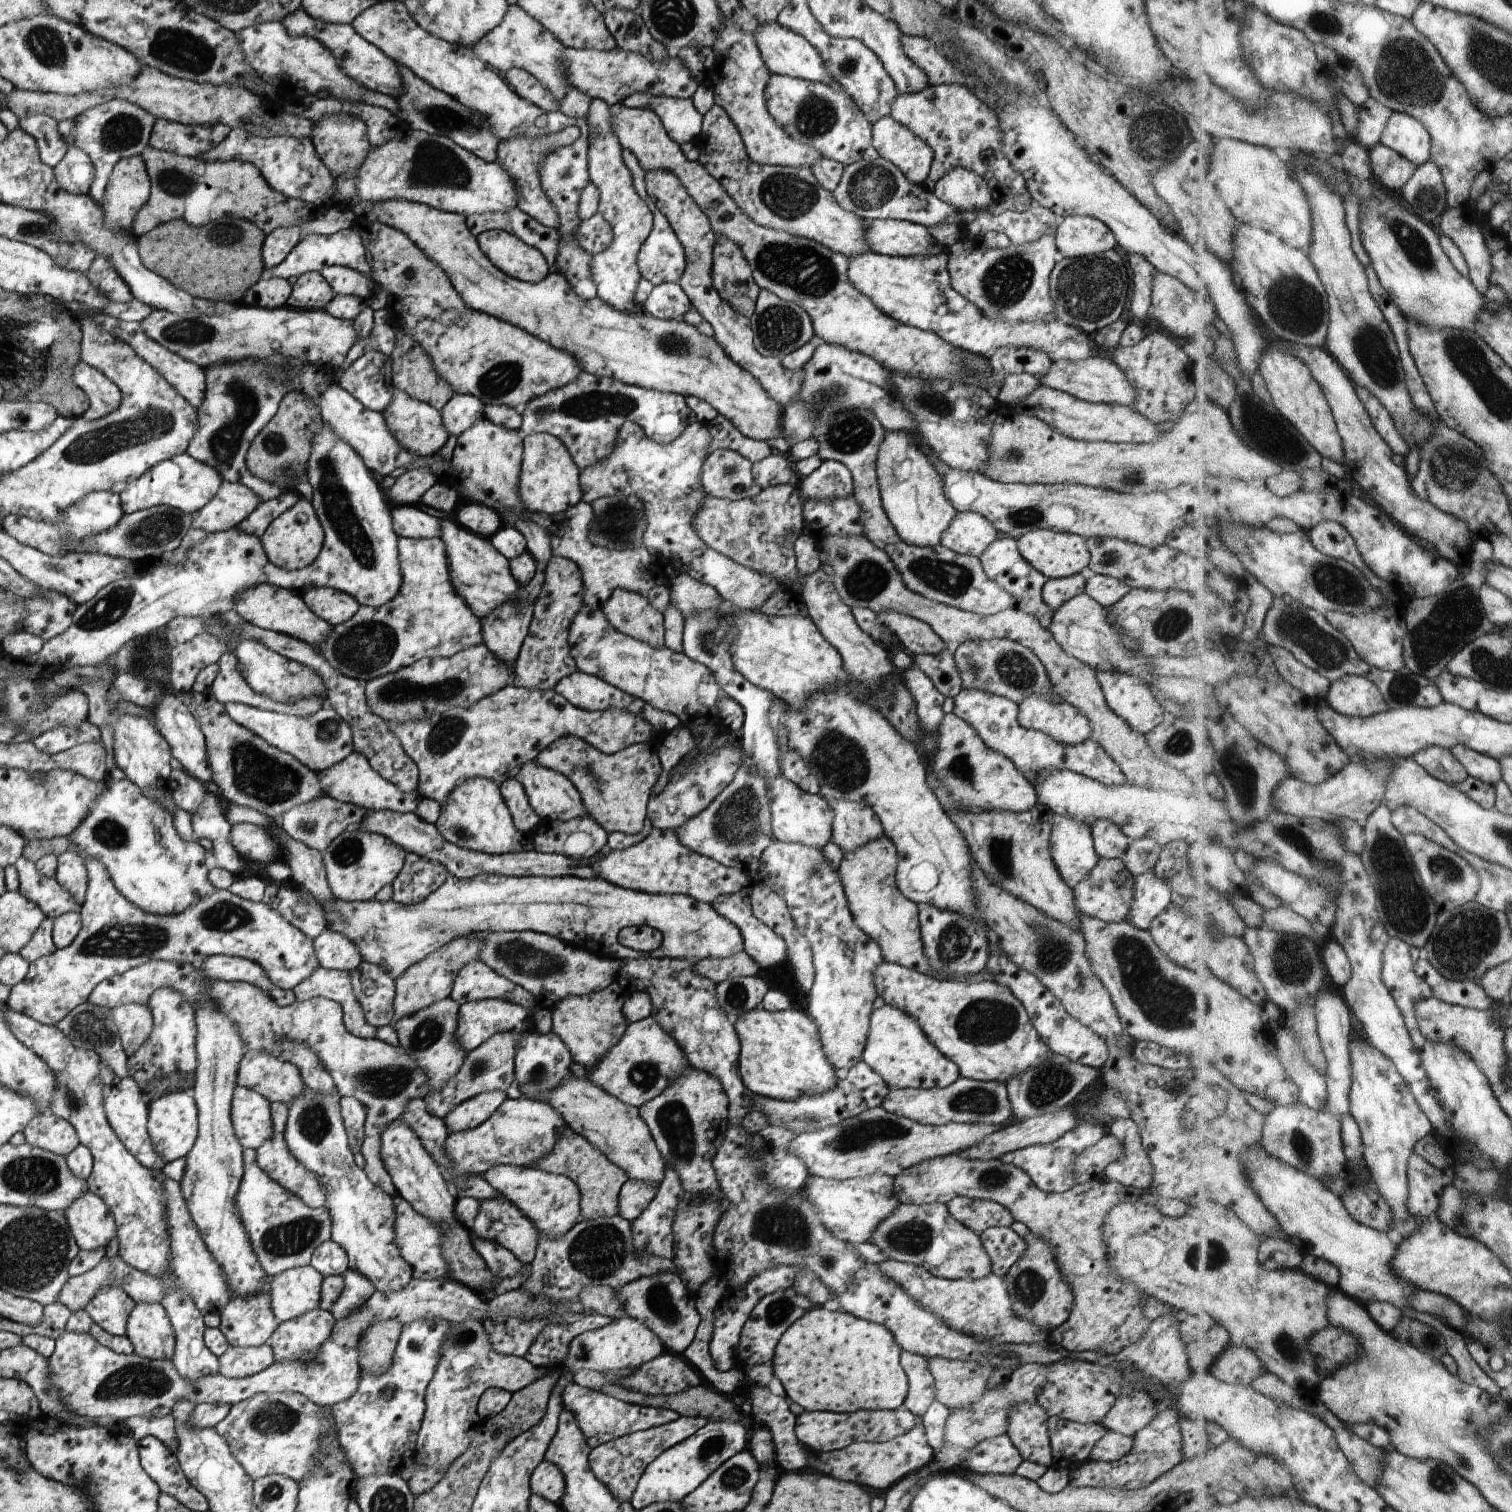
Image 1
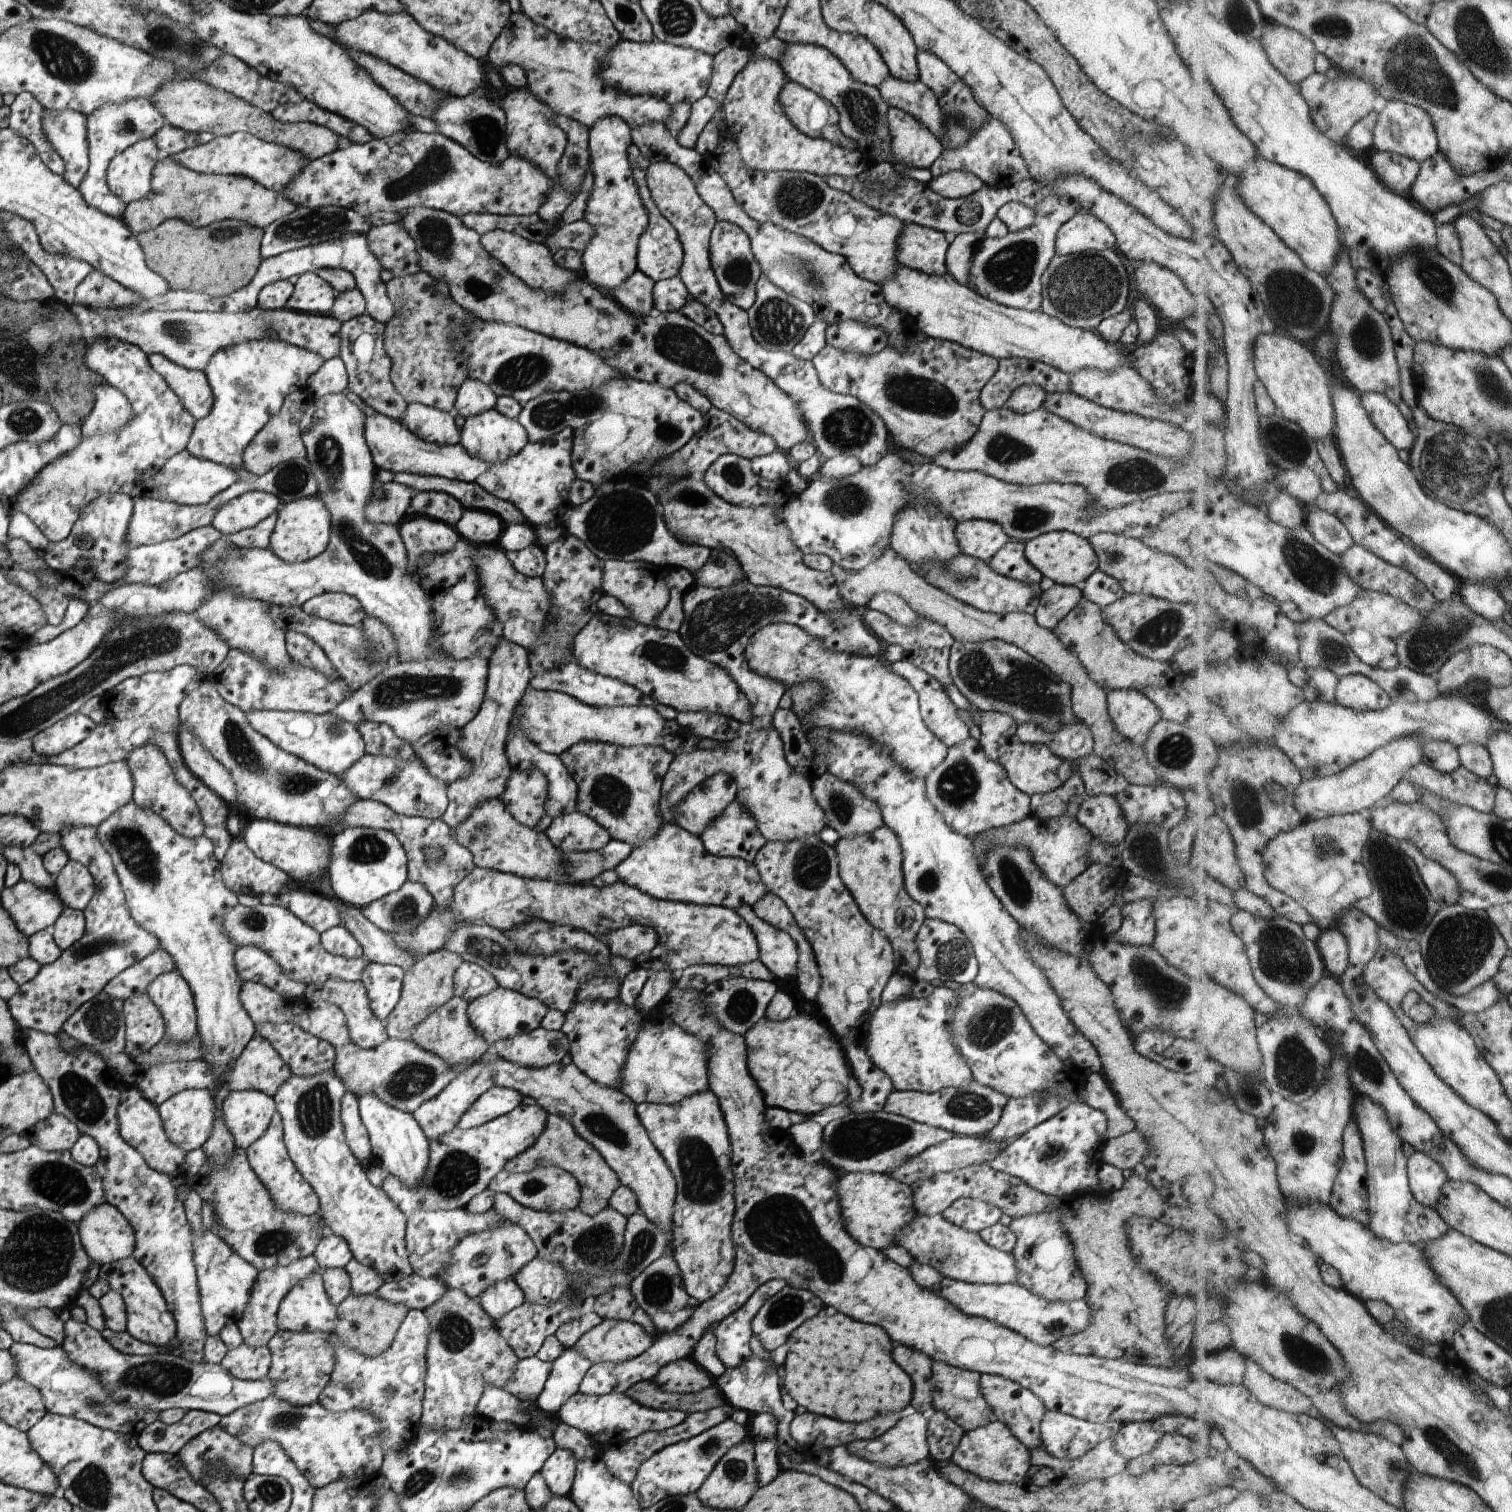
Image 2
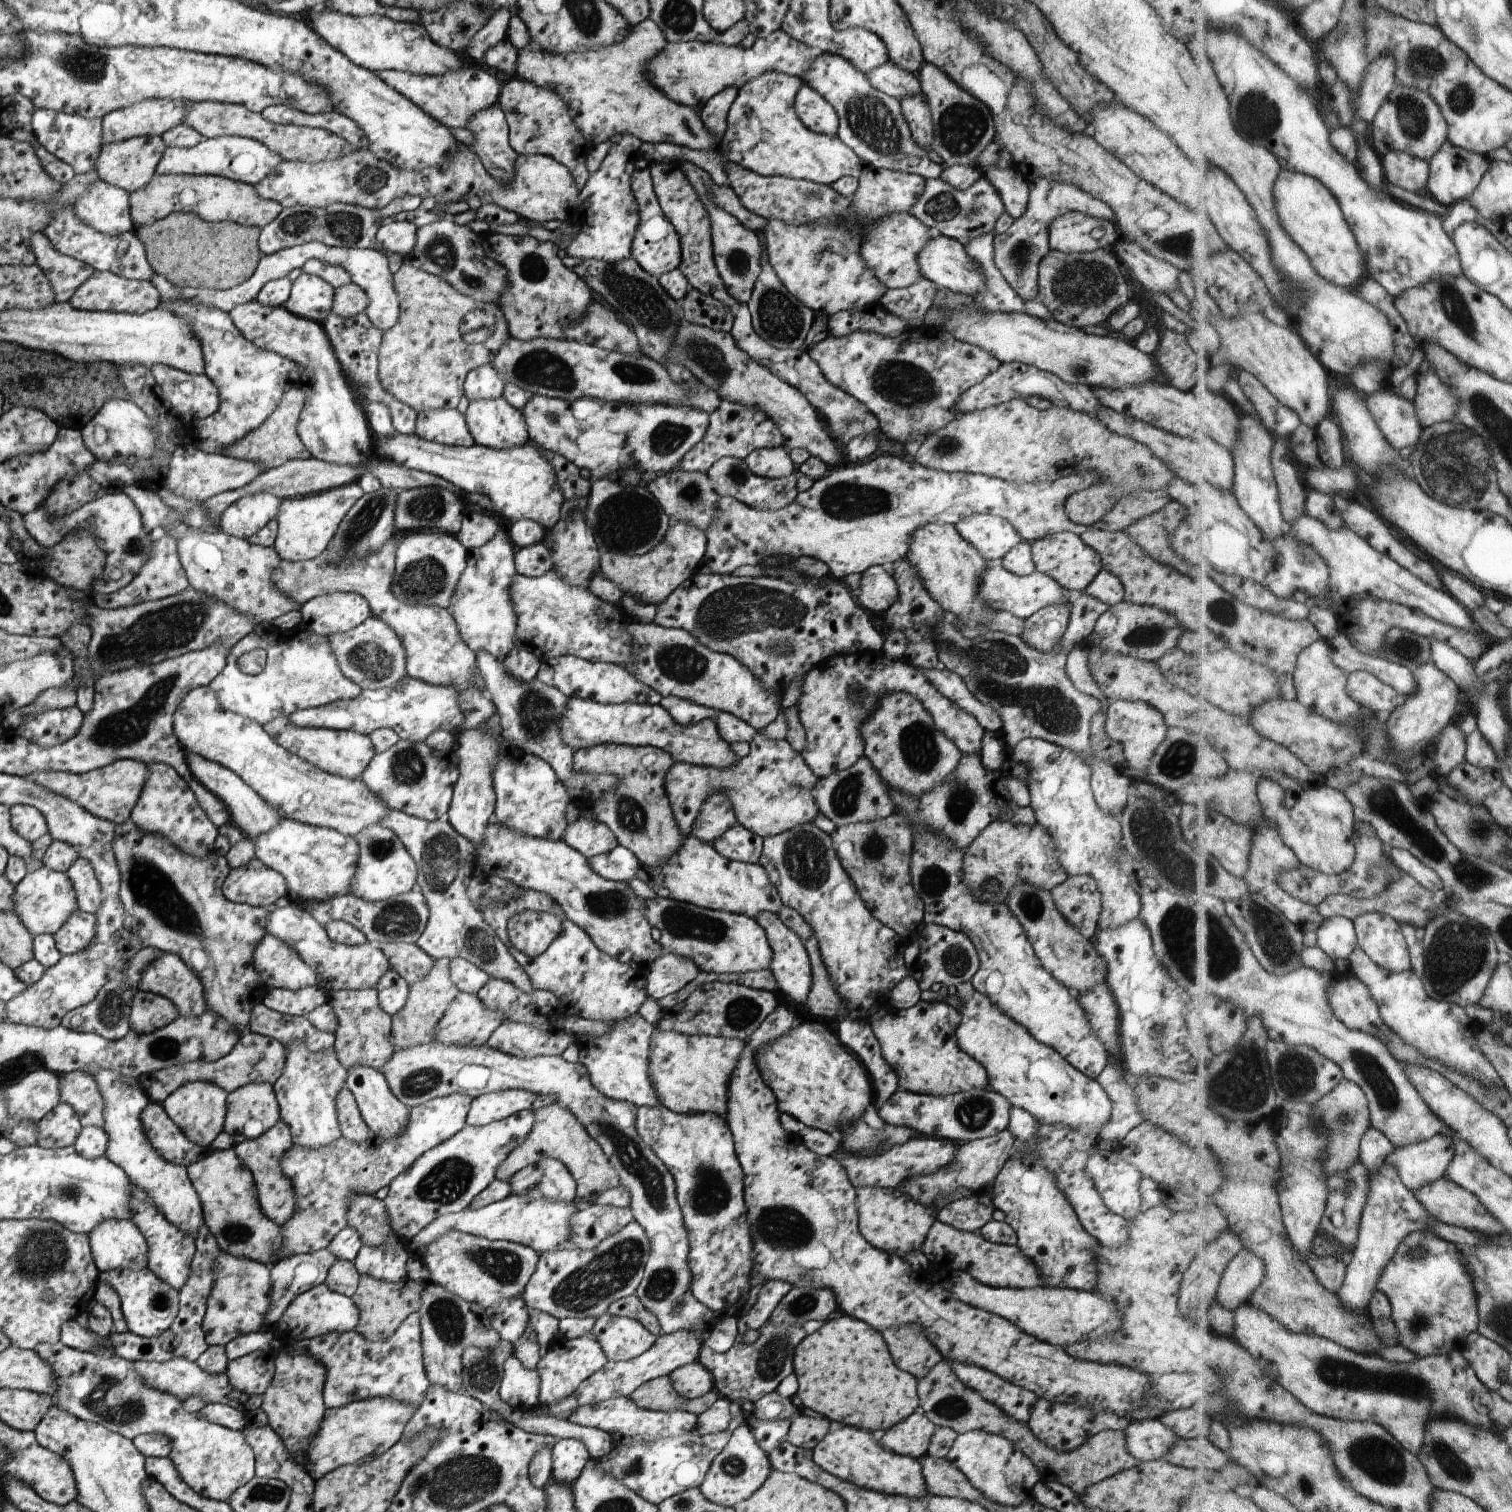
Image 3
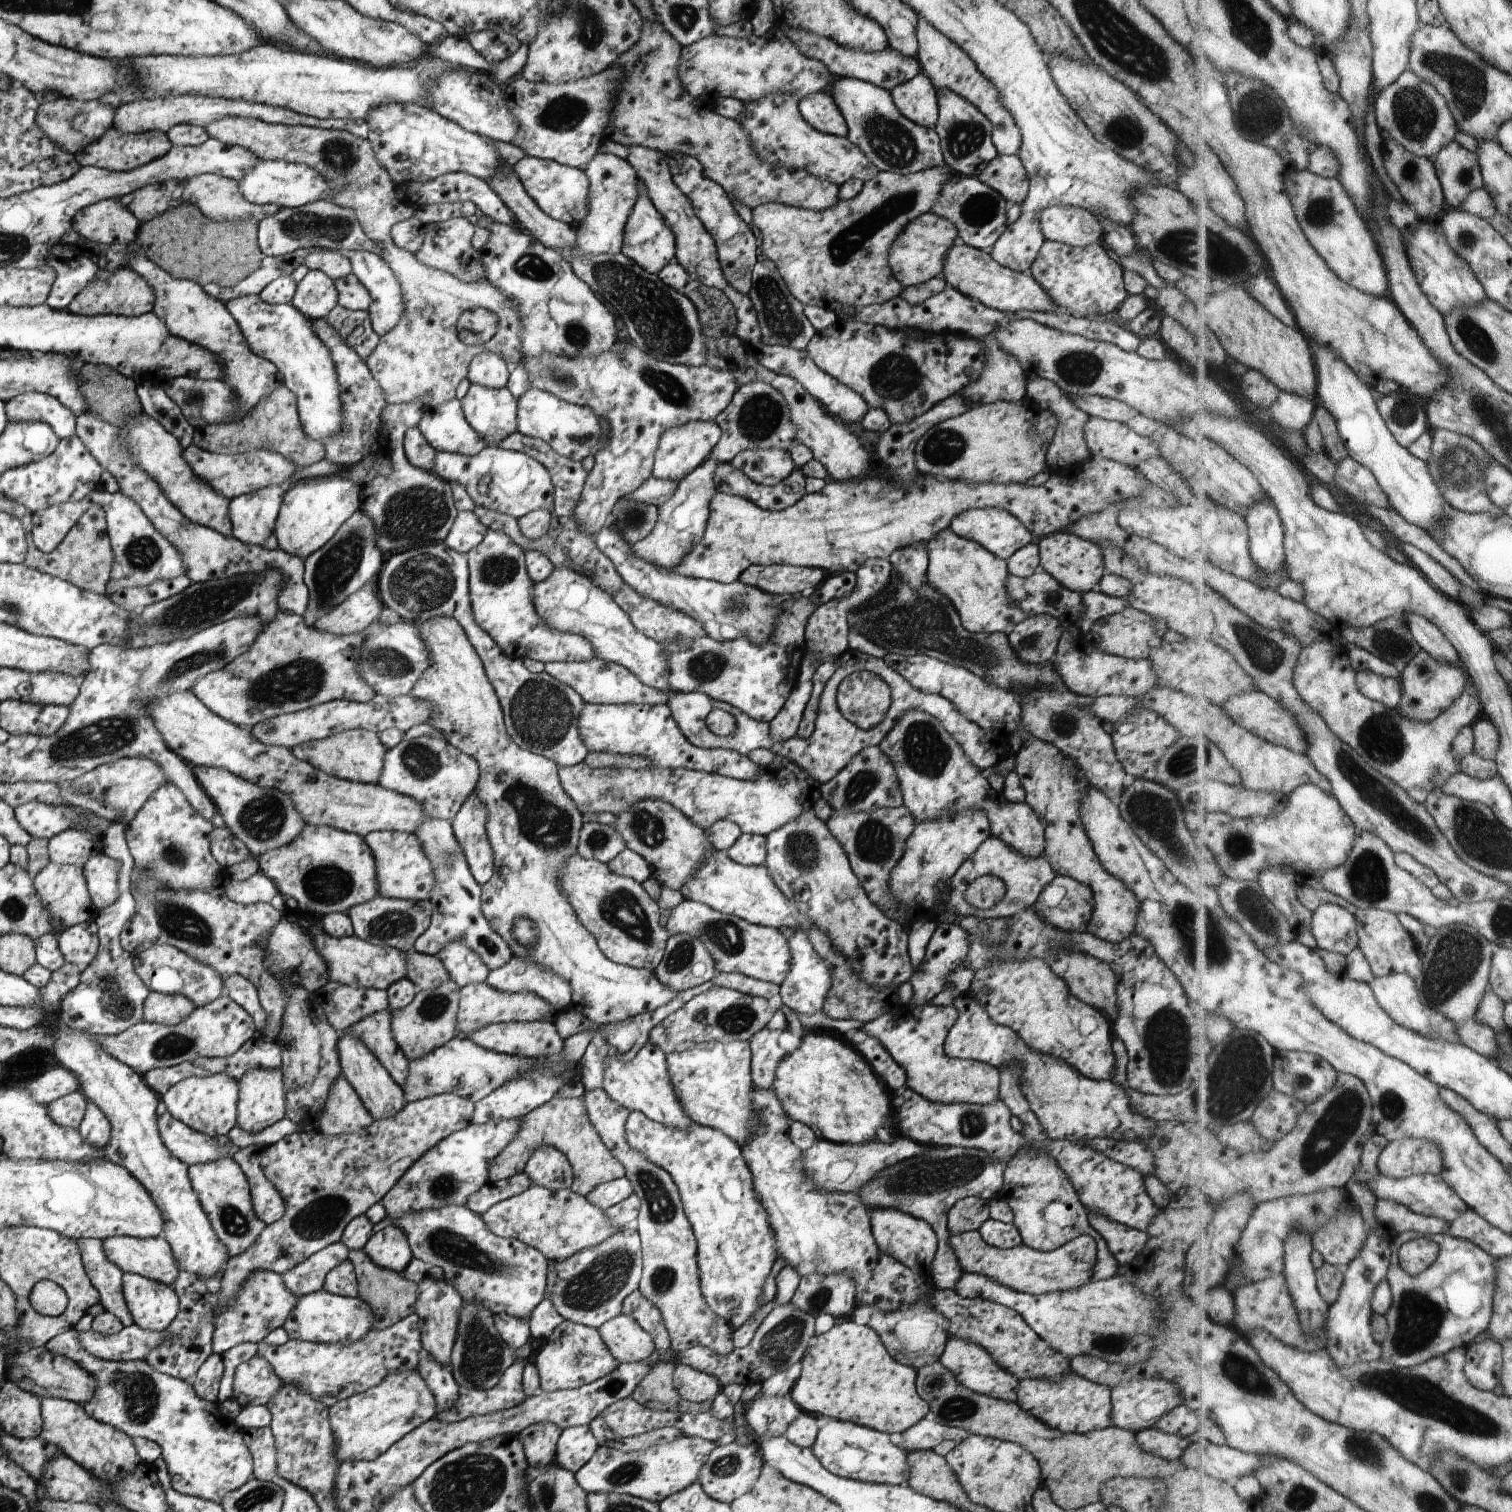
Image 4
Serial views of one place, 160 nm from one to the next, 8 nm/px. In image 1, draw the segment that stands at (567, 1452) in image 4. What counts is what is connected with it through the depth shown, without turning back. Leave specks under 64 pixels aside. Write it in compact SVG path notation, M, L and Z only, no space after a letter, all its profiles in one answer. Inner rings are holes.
M541 1461L530 1474L529 1490L532 1495L540 1496L558 1505L564 1491L564 1480L557 1464Z

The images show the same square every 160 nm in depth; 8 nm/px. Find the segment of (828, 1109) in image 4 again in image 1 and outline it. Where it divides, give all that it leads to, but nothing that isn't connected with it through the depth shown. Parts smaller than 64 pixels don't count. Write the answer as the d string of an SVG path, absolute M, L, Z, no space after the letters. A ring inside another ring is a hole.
M757 1006L740 1014L732 1025L739 1041L737 1072L743 1086L751 1092L769 1098L791 1100L802 1092L806 1095L814 1095L817 1092L822 1094L836 1085L834 1068L825 1056L818 1030L813 1021L805 1017L805 1012L793 1009L771 1012Z

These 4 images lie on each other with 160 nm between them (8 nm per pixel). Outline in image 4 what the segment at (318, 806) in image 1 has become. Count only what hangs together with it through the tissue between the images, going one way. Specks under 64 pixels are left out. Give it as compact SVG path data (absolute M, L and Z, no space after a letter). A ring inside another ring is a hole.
M423 819L413 834L422 848L425 858L429 858L434 876L434 885L428 899L432 904L430 923L420 934L412 948L418 953L436 955L445 945L461 942L480 956L489 971L503 966L513 956L505 941L483 918L480 909L481 886L471 876L464 859L461 845L455 840L449 821L443 819Z

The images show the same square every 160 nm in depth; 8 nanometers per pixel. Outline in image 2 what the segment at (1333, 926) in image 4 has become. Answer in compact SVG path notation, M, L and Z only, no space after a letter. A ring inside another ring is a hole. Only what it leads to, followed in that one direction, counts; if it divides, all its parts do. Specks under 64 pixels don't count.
M1336 926L1321 931L1317 941L1325 957L1327 971L1339 977L1343 976L1351 964L1351 944L1347 934L1343 934Z

